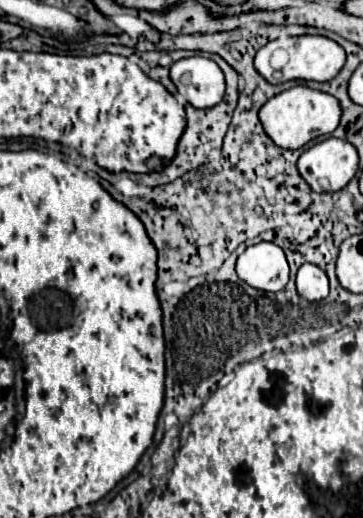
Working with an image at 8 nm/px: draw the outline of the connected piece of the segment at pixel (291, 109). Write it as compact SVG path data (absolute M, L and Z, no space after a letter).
M294 86L290 90L284 90L276 96L272 96L260 110L258 118L262 122L264 132L272 138L272 142L280 148L296 150L308 144L310 140L322 136L322 134L332 134L336 126L340 124L340 114L342 108L338 100L330 94L312 90L308 86Z

